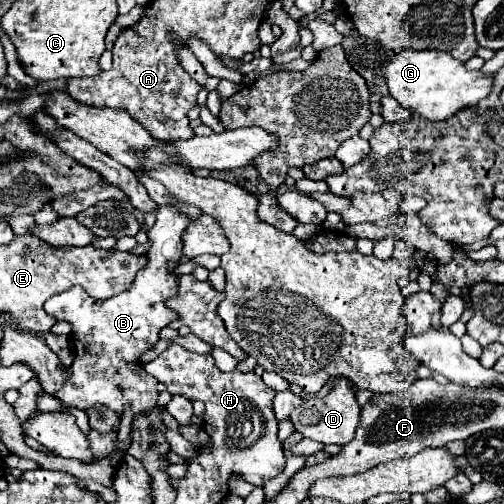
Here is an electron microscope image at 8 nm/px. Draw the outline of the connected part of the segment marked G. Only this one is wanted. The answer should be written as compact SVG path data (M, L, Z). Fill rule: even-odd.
M404 50L386 66L384 78L392 98L432 122L448 120L462 108L478 106L478 102L484 100L494 88L494 76L482 70L466 70L464 62L440 50Z

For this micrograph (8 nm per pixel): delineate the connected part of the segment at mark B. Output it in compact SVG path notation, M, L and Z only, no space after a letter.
M164 204L158 208L156 224L148 232L148 238L152 240L148 266L138 272L130 290L108 300L96 300L82 286L72 286L70 290L46 300L46 312L50 312L56 320L66 320L74 326L72 344L76 356L70 366L72 376L56 396L66 406L86 410L94 404L102 404L118 414L122 414L126 406L130 406L134 414L154 408L158 400L158 382L148 376L138 362L140 354L150 350L160 340L160 330L174 320L174 312L164 302L174 294L178 284L172 270L182 256L182 234L188 224L190 218L182 214L176 204Z

